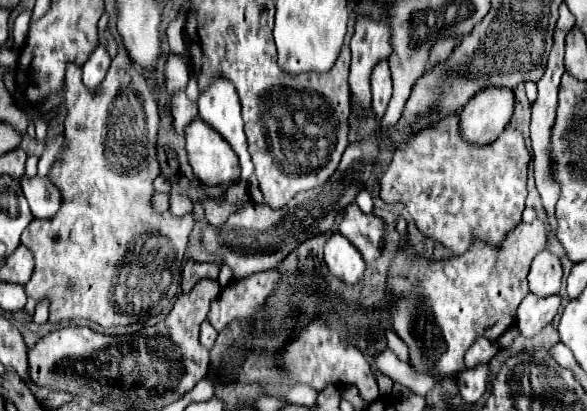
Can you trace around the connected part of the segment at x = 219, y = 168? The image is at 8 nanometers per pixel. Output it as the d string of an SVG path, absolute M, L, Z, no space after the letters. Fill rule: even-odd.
M199 116L185 128L185 140L189 164L199 182L217 186L239 178L239 160L229 142Z

